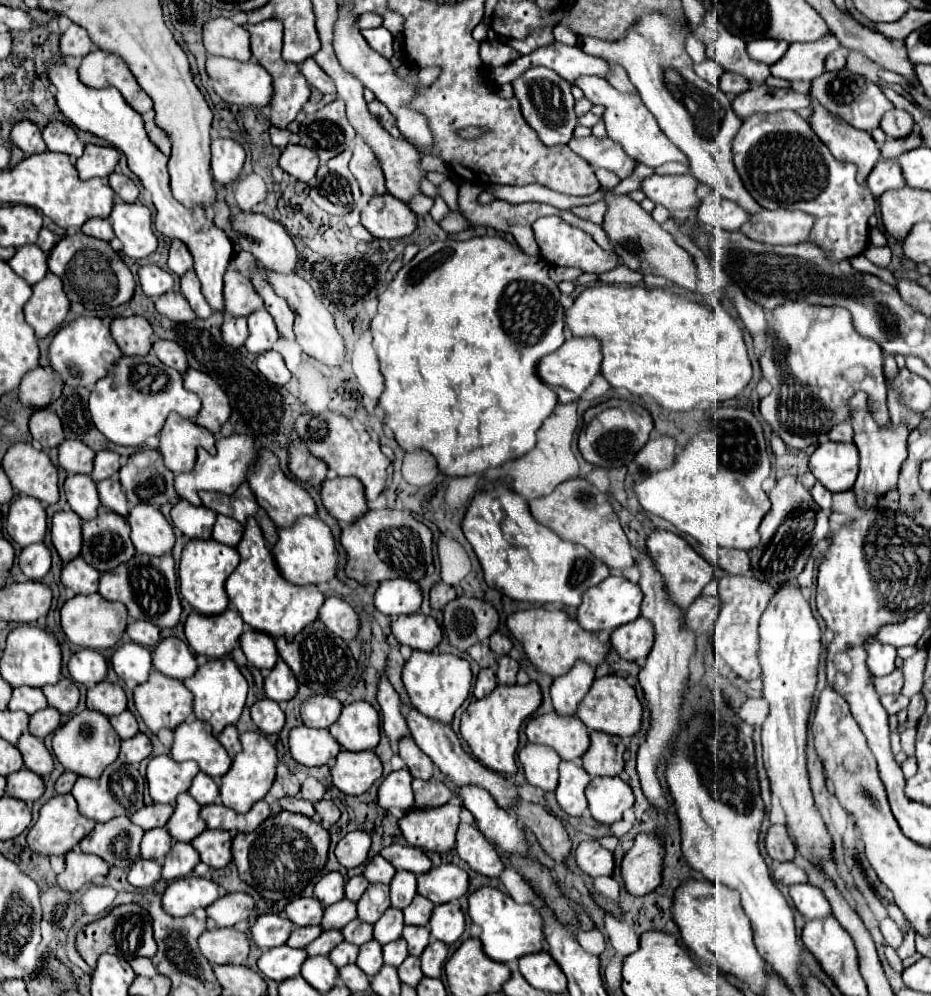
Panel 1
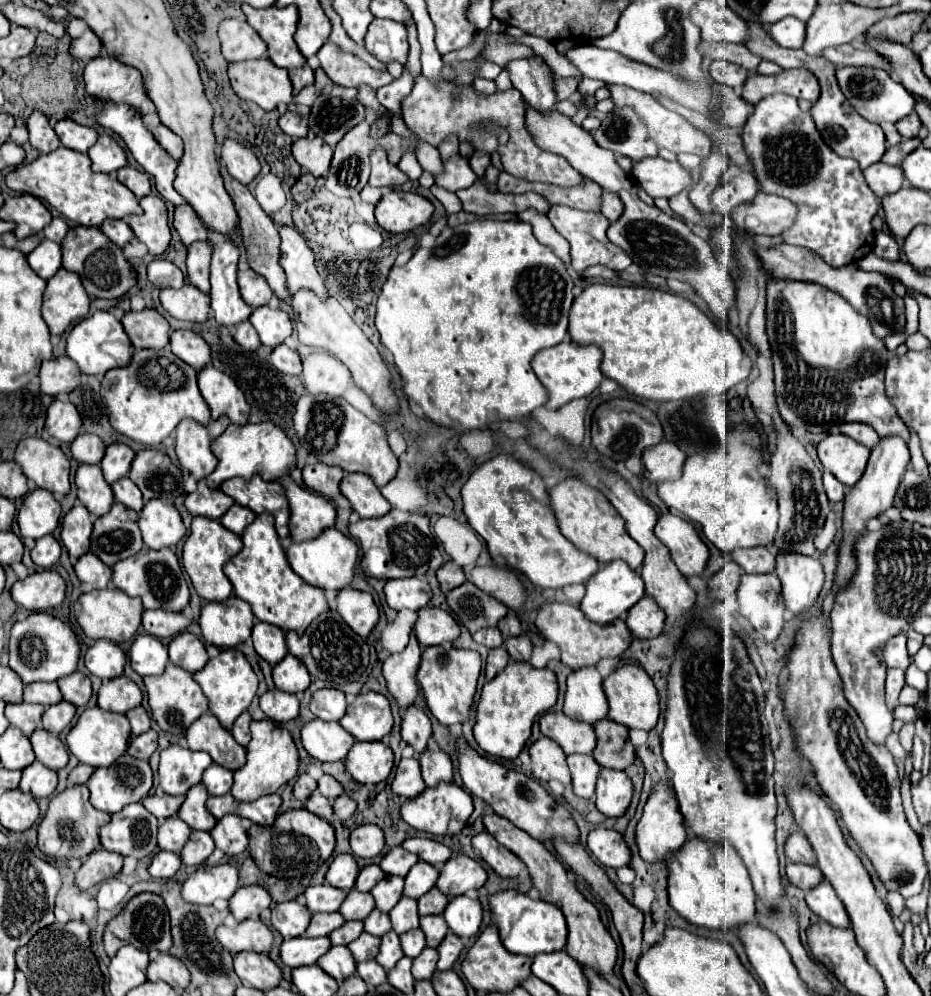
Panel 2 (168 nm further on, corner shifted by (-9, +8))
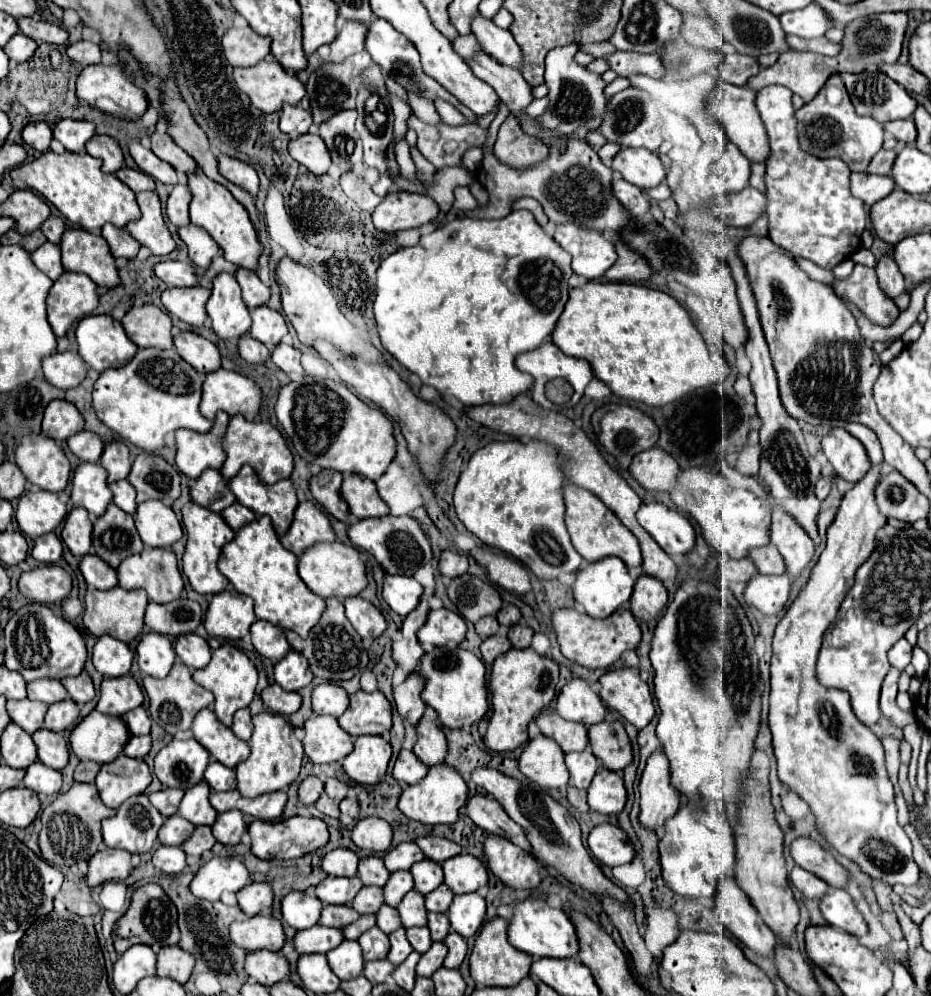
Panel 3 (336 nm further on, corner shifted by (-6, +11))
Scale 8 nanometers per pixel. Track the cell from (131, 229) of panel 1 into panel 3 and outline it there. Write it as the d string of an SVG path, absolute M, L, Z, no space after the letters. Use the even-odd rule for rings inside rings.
M155 191L137 193L137 203L141 207L141 219L127 225L127 231L153 255L167 255L175 249L175 241L171 239L169 229L163 221L161 201Z

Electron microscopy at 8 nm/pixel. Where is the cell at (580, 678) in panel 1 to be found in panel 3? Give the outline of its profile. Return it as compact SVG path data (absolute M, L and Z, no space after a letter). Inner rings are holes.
M581 677L571 679L557 697L557 713L569 721L583 725L593 725L603 721L607 707L603 705L599 693Z

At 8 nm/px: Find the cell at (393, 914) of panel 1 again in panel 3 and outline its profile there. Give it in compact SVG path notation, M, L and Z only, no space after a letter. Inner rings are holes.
M409 891L401 903L397 905L401 923L405 929L417 927L417 925L427 925L427 911L423 905L423 895L417 891Z

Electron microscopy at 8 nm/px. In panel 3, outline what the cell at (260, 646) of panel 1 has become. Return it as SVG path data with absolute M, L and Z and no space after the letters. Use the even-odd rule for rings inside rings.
M255 621L251 625L253 647L267 659L279 661L291 647L285 639L285 631L269 621Z

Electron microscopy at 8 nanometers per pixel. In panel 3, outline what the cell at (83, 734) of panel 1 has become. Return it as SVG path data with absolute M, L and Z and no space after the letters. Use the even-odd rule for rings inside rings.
M91 711L71 731L69 743L81 761L95 761L103 765L111 763L123 753L129 737L131 733L121 717L109 717L99 711Z

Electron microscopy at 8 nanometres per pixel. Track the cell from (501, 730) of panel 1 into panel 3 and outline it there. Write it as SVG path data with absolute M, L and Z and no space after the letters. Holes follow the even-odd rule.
M531 647L527 649L509 649L499 655L493 663L489 675L489 691L493 713L489 717L489 729L483 737L483 743L497 753L513 751L527 743L527 725L541 709L547 709L555 697L555 687L559 681L559 665L551 659L537 655Z

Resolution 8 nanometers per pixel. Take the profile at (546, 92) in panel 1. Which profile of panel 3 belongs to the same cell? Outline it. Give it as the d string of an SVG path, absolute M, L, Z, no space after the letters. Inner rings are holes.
M479 13L475 15L475 19L471 23L471 31L489 57L497 59L501 65L509 65L509 67L521 71L523 55L511 35L511 31L499 29L493 21L483 19Z

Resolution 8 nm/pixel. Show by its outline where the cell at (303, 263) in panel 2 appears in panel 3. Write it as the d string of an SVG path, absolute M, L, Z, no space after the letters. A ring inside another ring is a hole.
M285 255L275 269L275 281L281 289L281 303L283 303L283 311L287 315L287 319L291 321L291 325L295 327L299 341L303 345L311 345L313 339L327 339L331 343L335 343L345 355L363 355L365 359L373 359L373 361L383 361L381 353L371 345L361 341L361 333L355 335L355 327L353 323L349 323L343 313L339 311L339 301L333 297L331 289L325 285L325 281L315 275L309 267L293 261L289 255Z

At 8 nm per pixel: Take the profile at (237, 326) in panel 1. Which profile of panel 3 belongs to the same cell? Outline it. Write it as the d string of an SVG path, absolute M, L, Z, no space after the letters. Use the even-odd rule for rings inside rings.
M243 335L241 339L237 339L237 345L239 345L239 355L249 363L263 363L269 357L267 347L261 341L253 339L251 335Z

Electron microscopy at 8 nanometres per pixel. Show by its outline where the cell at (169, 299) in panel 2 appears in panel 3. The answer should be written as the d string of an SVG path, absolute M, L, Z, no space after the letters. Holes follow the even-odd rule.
M171 287L161 293L163 307L177 319L201 327L207 319L205 303L211 291L205 287Z

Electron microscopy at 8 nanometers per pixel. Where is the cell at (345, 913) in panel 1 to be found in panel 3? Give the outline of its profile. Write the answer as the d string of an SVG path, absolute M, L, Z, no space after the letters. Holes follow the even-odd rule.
M363 887L353 903L349 903L359 915L365 915L365 913L375 913L381 905L383 905L383 889L381 887Z

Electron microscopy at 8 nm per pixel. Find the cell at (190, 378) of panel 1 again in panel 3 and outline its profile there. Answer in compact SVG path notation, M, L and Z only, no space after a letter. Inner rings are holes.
M227 369L207 373L203 381L201 413L209 421L215 419L217 411L225 411L229 415L243 415L247 421L253 421L259 405L261 389L251 379Z

